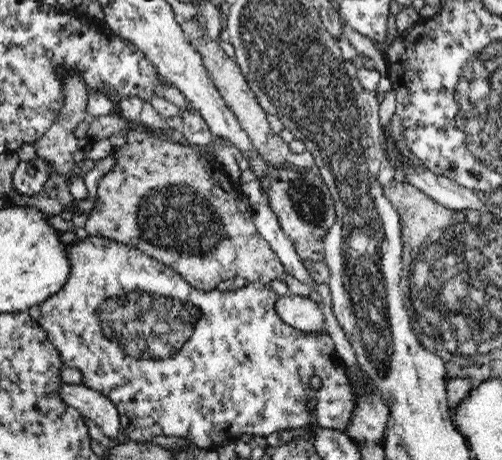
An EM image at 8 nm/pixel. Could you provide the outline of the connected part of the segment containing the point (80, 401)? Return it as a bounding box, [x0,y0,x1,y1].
[62,383,122,438]

